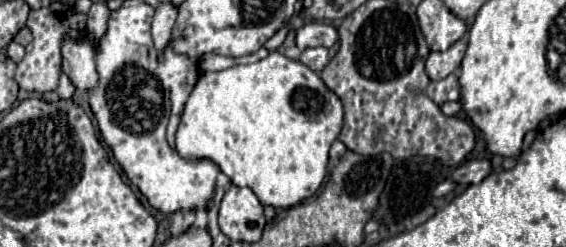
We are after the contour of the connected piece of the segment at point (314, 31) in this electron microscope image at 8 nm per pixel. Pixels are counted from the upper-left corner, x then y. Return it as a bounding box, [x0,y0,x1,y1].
[295,22,339,50]

